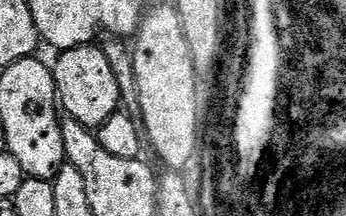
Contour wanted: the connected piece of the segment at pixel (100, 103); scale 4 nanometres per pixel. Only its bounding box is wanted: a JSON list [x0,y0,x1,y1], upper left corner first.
[51,43,121,129]

